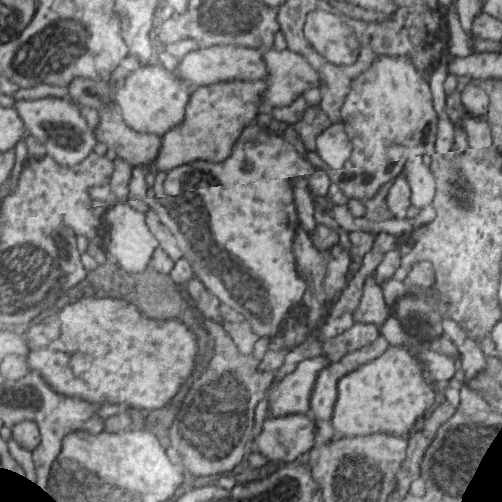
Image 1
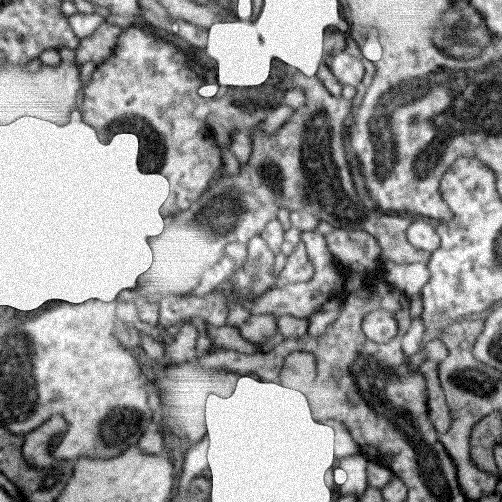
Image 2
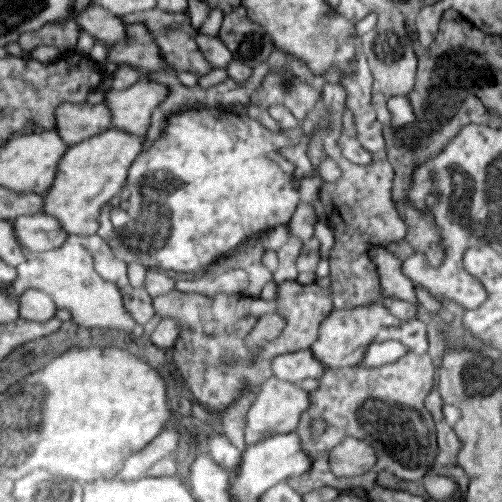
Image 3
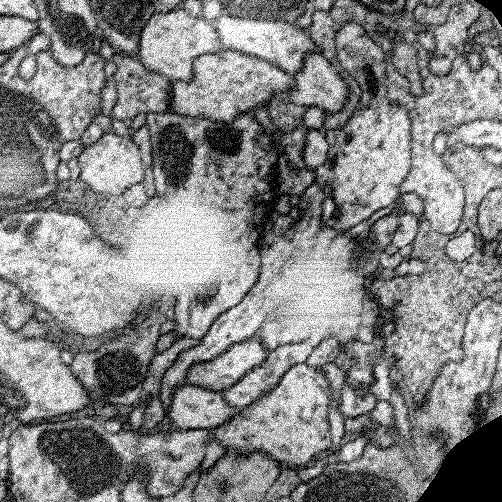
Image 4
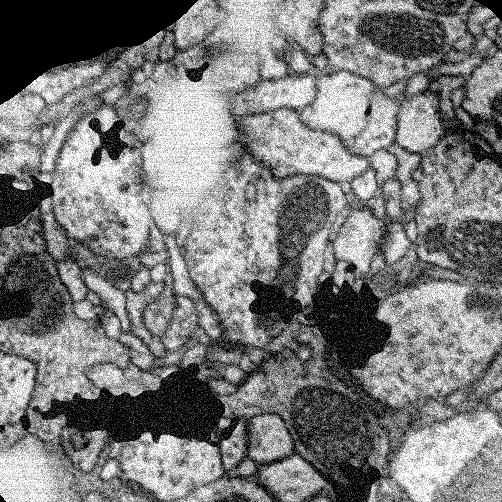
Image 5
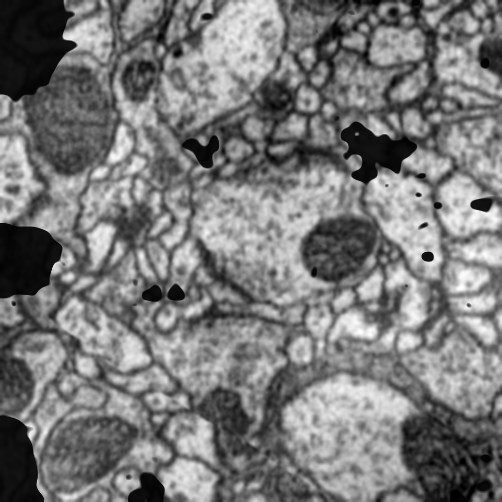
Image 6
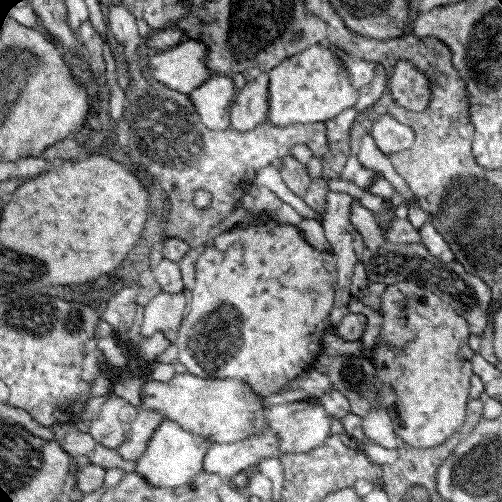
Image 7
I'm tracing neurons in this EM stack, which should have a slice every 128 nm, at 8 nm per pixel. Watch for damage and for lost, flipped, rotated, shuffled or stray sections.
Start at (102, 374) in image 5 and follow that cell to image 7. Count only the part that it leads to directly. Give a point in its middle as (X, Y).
(390, 136)

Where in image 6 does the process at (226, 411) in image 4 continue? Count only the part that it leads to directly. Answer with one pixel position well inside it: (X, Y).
(188, 485)

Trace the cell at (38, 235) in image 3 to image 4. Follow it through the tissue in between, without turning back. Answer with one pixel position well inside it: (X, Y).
(67, 22)

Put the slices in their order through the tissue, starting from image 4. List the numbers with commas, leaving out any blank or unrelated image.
4, 1, 5, 7, 6, 3, 2

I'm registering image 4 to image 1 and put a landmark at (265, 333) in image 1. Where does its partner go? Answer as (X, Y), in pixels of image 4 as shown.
(199, 301)

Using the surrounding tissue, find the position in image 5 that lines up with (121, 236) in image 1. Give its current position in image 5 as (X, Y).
(367, 240)

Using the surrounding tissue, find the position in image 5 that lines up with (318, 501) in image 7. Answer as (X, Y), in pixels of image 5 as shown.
(221, 35)

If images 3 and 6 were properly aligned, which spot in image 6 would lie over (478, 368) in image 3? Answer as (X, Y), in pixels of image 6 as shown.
(14, 384)

